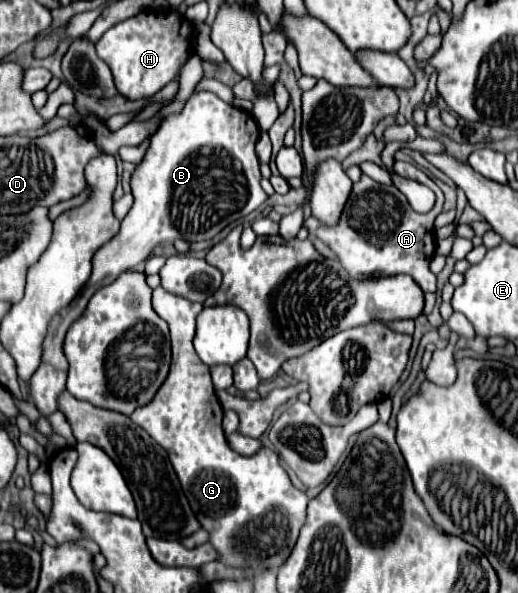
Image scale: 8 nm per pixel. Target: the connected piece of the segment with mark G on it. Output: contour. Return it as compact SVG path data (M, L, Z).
M164 288L154 290L152 306L170 326L172 364L156 398L136 410L136 414L130 414L132 422L142 424L170 454L180 486L196 518L200 518L200 526L210 532L210 544L218 552L218 560L230 568L254 574L258 564L260 570L276 572L290 556L298 532L306 522L308 496L292 486L274 450L262 446L248 458L228 446L222 427L224 410L212 386L210 370L200 362L192 346L196 316L204 306L170 294Z

